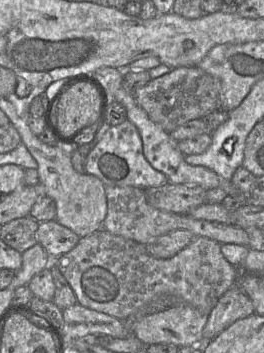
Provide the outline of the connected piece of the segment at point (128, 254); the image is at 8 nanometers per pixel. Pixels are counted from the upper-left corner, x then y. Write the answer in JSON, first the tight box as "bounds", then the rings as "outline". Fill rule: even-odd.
{"bounds":[52,228,239,320],"outline":[[[103,228],[96,230],[95,232],[81,238],[77,245],[69,252],[60,255],[59,257],[52,259],[52,264],[55,265],[63,274],[70,287],[74,291],[77,299],[77,303],[89,308],[91,310],[107,314],[120,320],[126,320],[129,316],[134,316],[135,313],[140,313],[141,316],[145,316],[154,312],[163,311],[179,305],[190,305],[204,314],[211,312],[213,307],[217,304],[219,298],[229,290],[233,285],[237,284],[237,277],[239,275],[239,269],[229,263],[221,252],[221,244],[203,237],[196,236],[184,249],[175,254],[174,256],[166,259],[155,258],[151,256],[145,249],[144,244],[137,243],[133,240],[126,239],[122,236],[114,235]]]}

